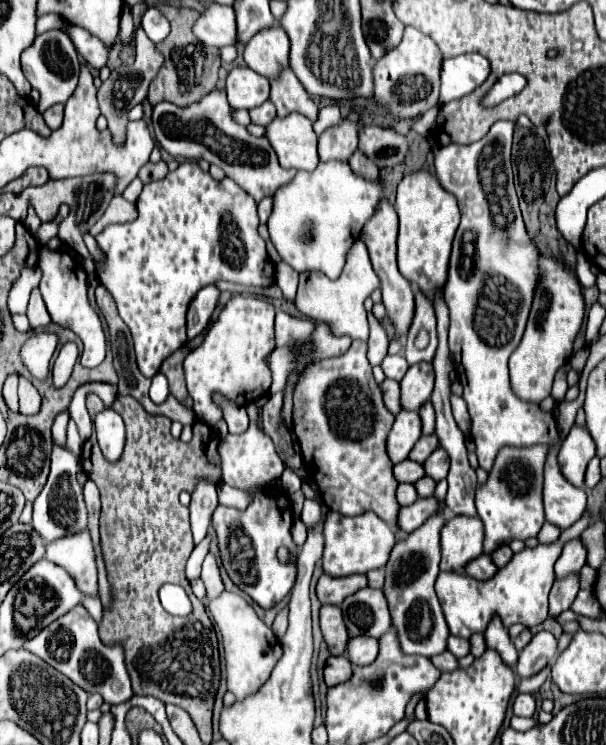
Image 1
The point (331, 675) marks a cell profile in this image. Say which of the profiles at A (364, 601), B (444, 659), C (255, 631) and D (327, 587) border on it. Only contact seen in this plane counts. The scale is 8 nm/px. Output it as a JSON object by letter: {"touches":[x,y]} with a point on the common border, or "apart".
{"A":"apart","B":"apart","C":"apart","D":"apart"}

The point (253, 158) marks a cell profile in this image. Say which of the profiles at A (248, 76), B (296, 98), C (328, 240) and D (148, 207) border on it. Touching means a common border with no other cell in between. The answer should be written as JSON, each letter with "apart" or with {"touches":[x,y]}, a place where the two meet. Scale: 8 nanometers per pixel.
{"A":{"touches":[227,99]},"B":"apart","C":{"touches":[285,184]},"D":{"touches":[242,189]}}

